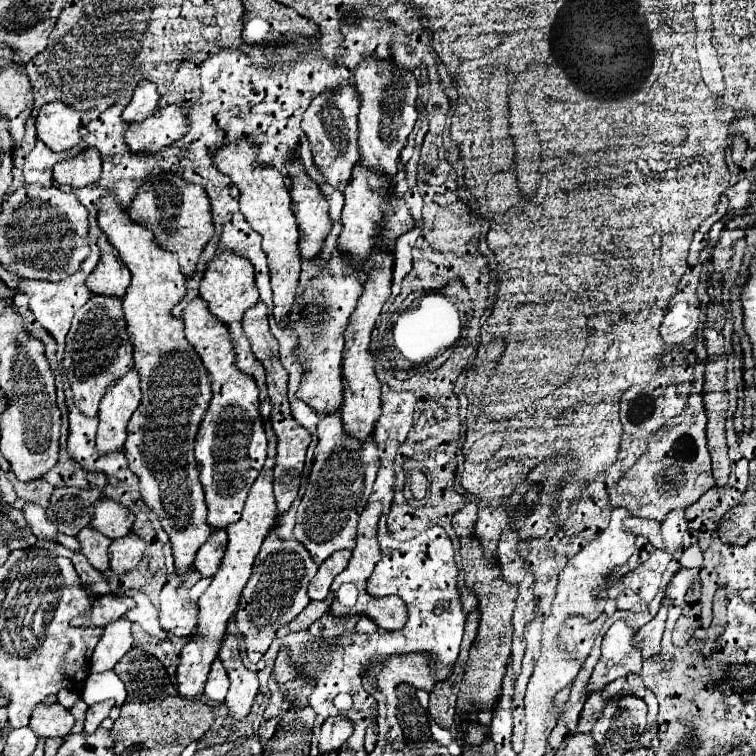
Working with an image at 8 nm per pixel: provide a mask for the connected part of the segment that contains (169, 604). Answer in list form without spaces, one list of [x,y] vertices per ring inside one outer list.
[[[197,571],[179,577],[173,575],[161,591],[161,627],[179,637],[197,635],[197,615],[199,605],[189,599],[189,589],[197,583],[201,575]]]

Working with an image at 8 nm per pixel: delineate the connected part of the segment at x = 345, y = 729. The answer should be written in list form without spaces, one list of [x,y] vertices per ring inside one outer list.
[[[329,717],[321,727],[319,749],[323,753],[339,749],[351,737],[351,733],[353,733],[353,723],[349,719],[345,719],[345,717]]]

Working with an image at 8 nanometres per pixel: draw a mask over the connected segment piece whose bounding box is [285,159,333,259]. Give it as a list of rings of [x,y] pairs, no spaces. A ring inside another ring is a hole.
[[[289,159],[285,161],[285,169],[287,175],[291,179],[291,203],[295,205],[293,213],[297,217],[297,225],[299,225],[299,253],[303,259],[313,259],[319,257],[319,251],[333,227],[333,221],[329,217],[329,201],[323,197],[323,193],[319,191],[319,185],[307,175],[305,167],[301,163],[297,163],[297,159]]]

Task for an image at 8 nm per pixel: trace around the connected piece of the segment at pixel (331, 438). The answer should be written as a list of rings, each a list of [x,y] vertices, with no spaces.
[[[339,411],[319,421],[317,435],[319,443],[315,449],[315,461],[307,491],[297,511],[293,539],[301,541],[317,563],[323,563],[331,553],[355,547],[357,521],[373,489],[373,481],[379,469],[379,453],[373,435],[369,435],[365,441],[359,441],[357,437],[349,437],[345,433]]]

